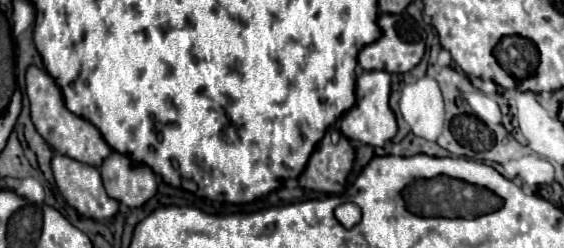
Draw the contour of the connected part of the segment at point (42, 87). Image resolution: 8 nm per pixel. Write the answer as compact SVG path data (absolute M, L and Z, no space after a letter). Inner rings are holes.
M31 66L27 70L25 80L27 80L27 98L29 98L29 106L31 106L31 120L33 120L33 124L37 128L37 132L41 134L41 138L57 154L63 154L63 156L69 156L69 158L73 158L77 162L99 168L103 164L105 156L111 154L111 148L101 138L99 130L91 122L87 122L85 118L79 118L79 116L75 116L73 112L67 110L59 86L55 84L55 80L45 70L41 70L37 66Z

